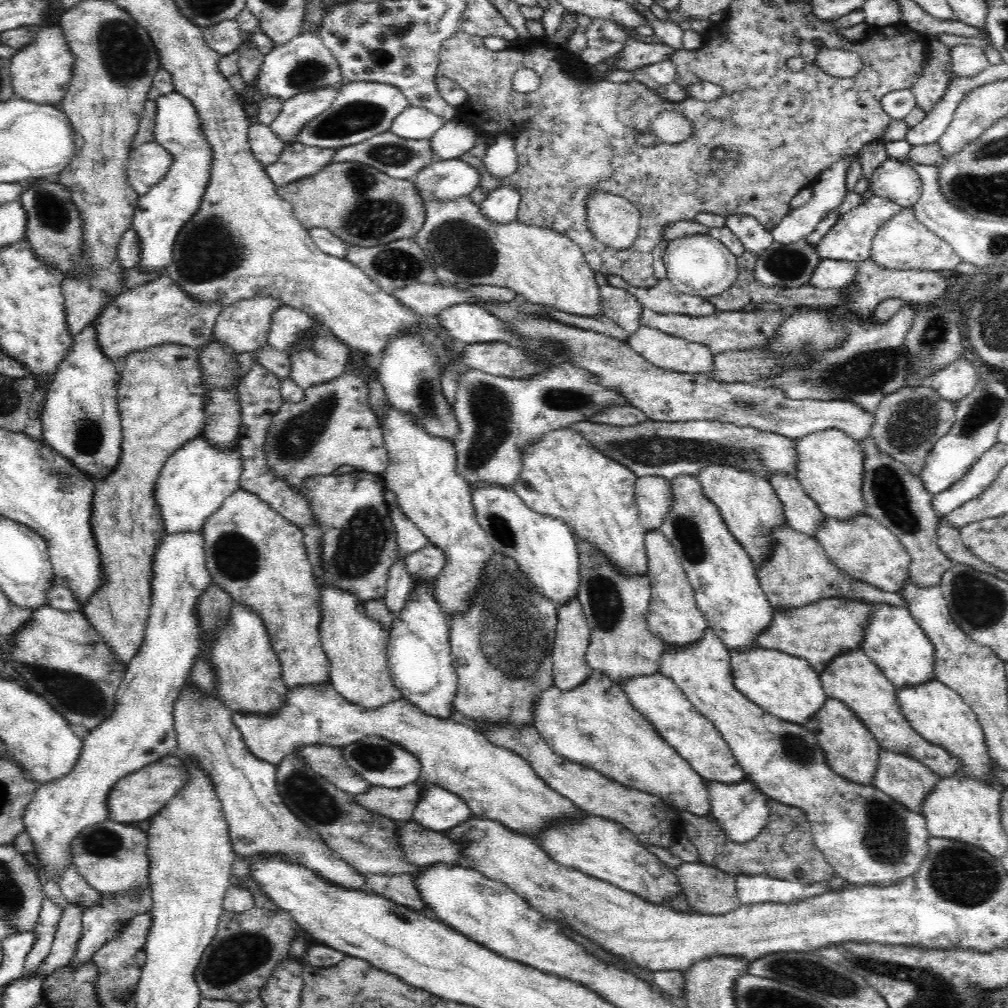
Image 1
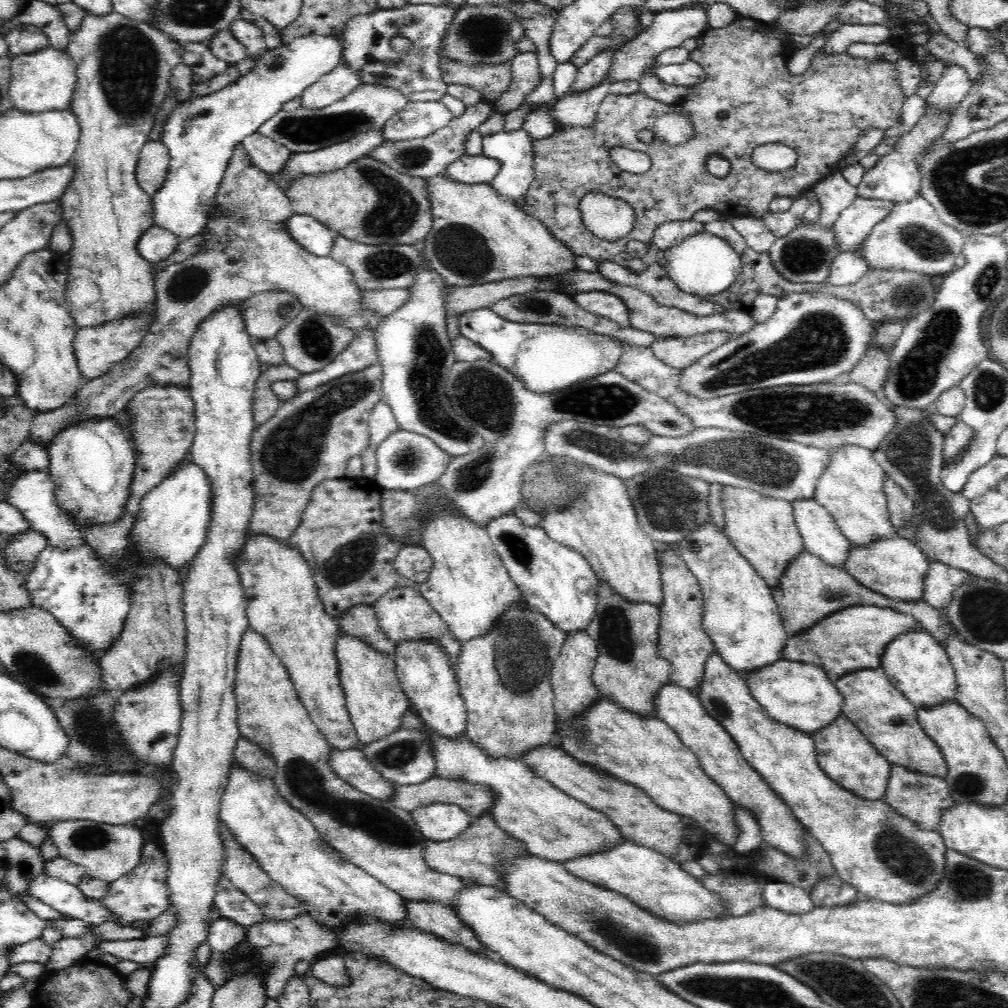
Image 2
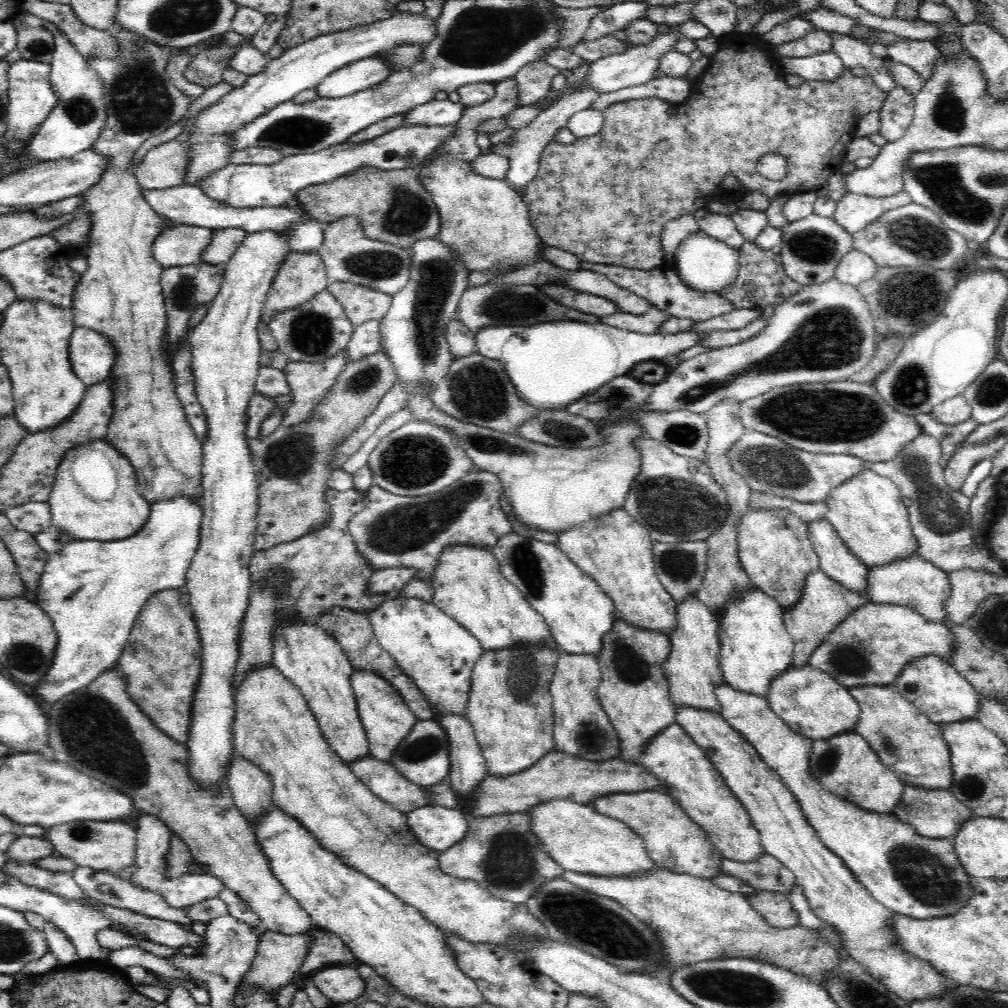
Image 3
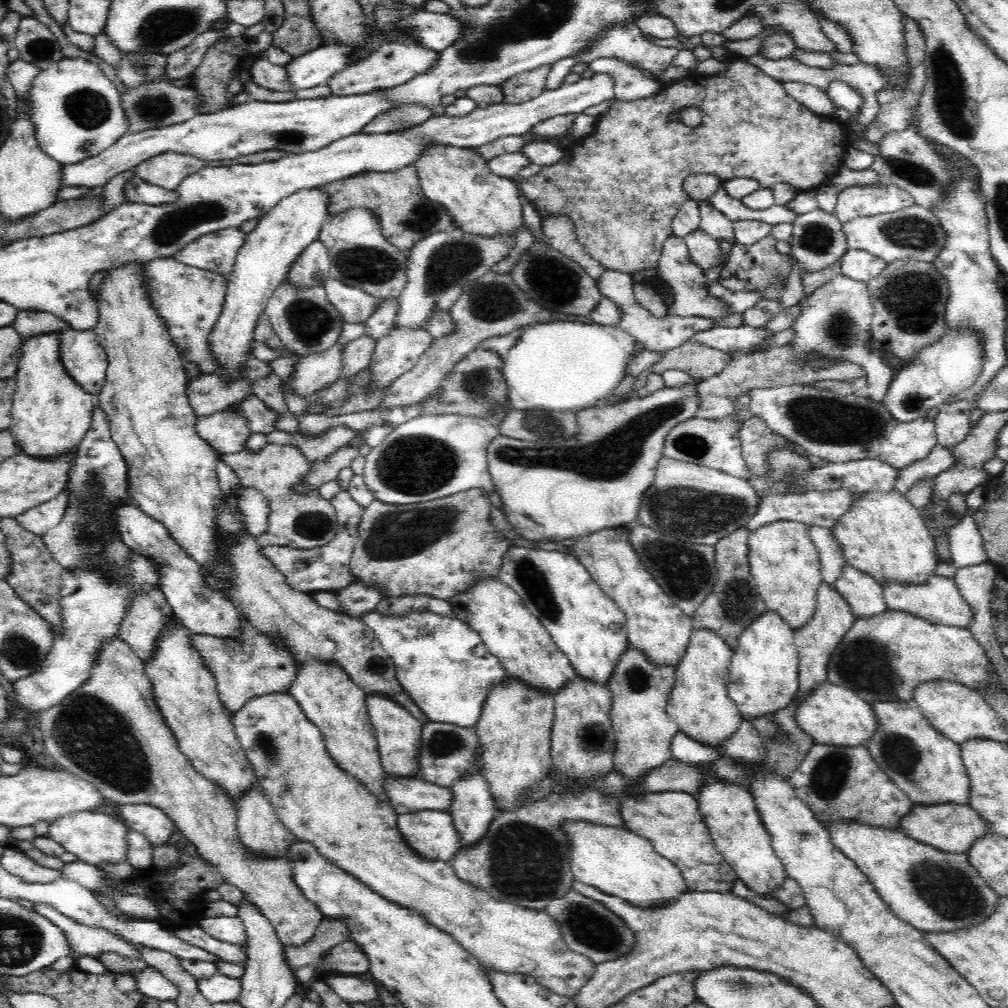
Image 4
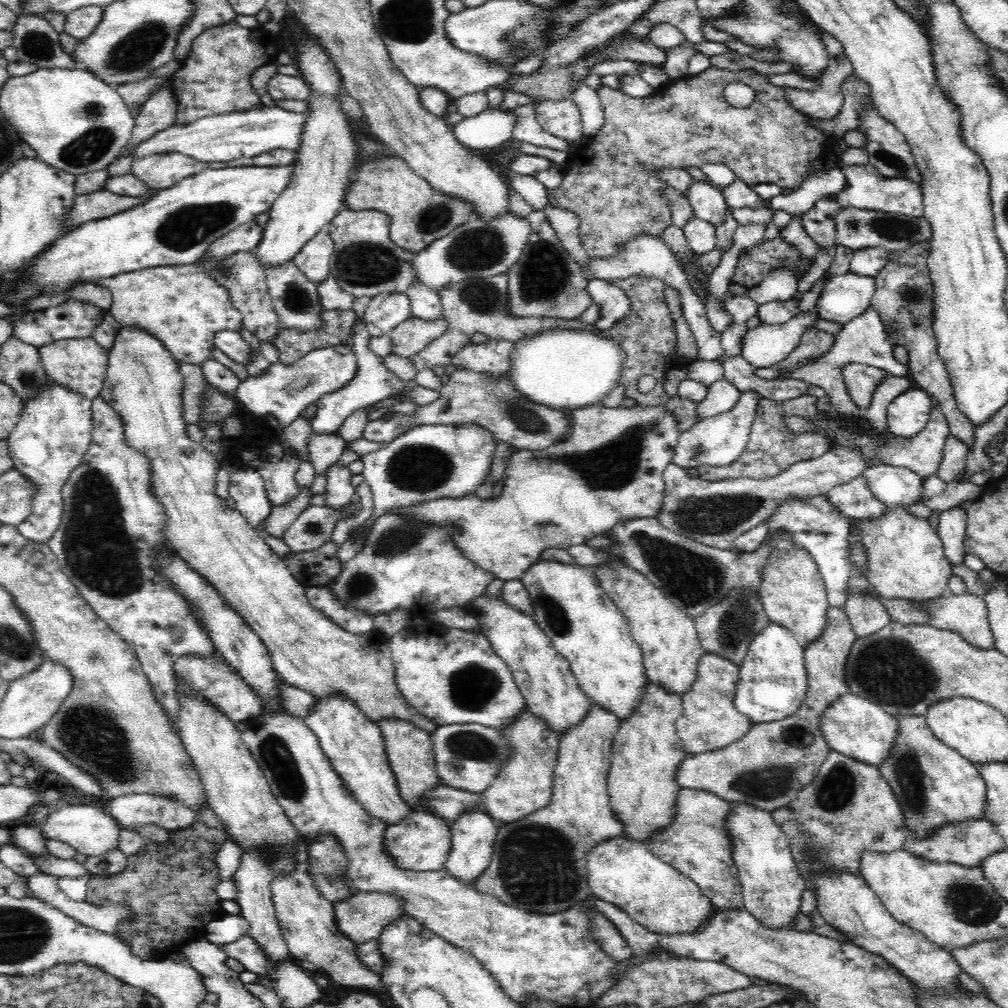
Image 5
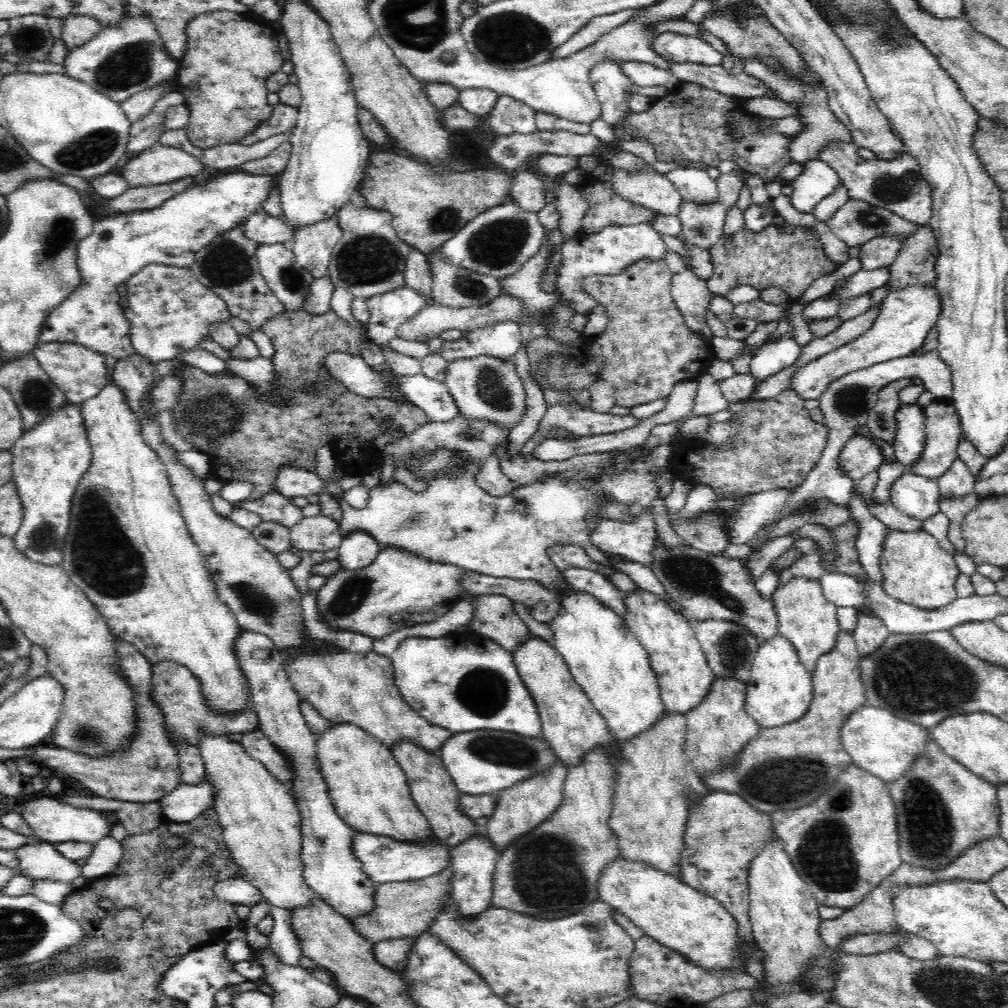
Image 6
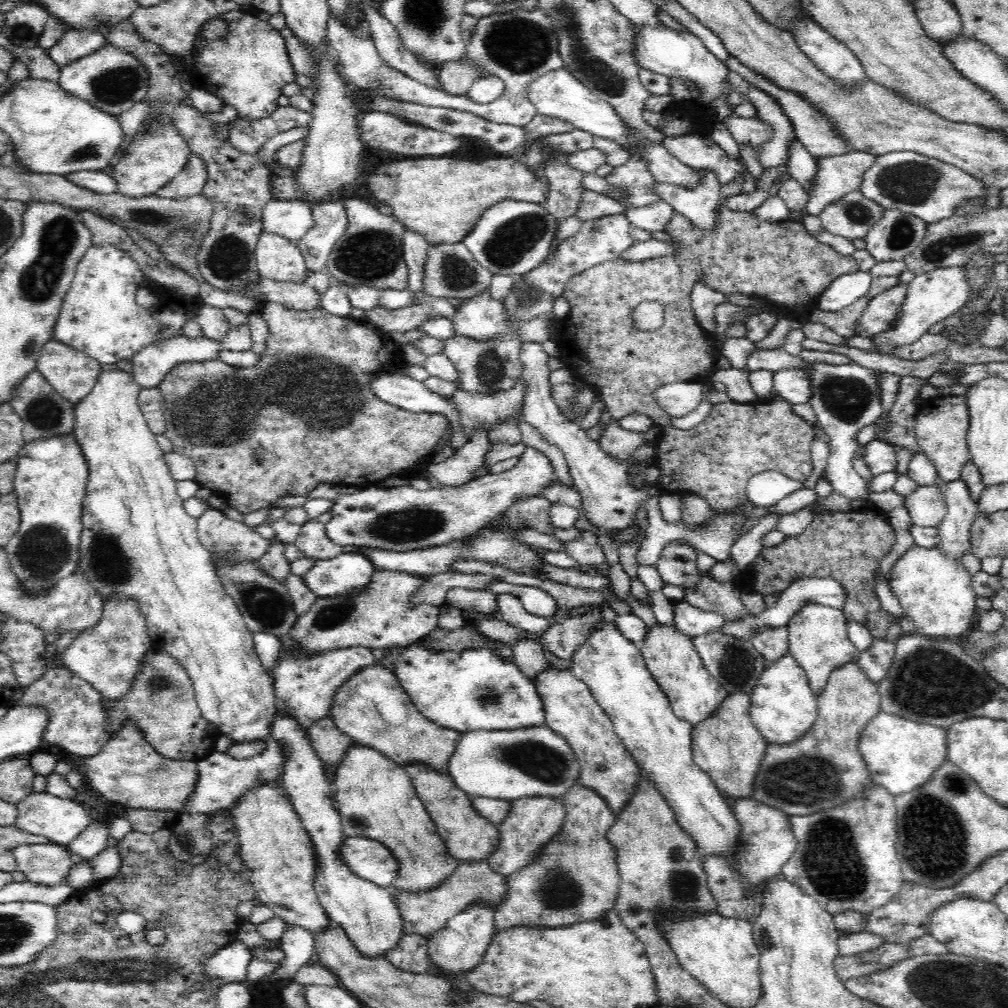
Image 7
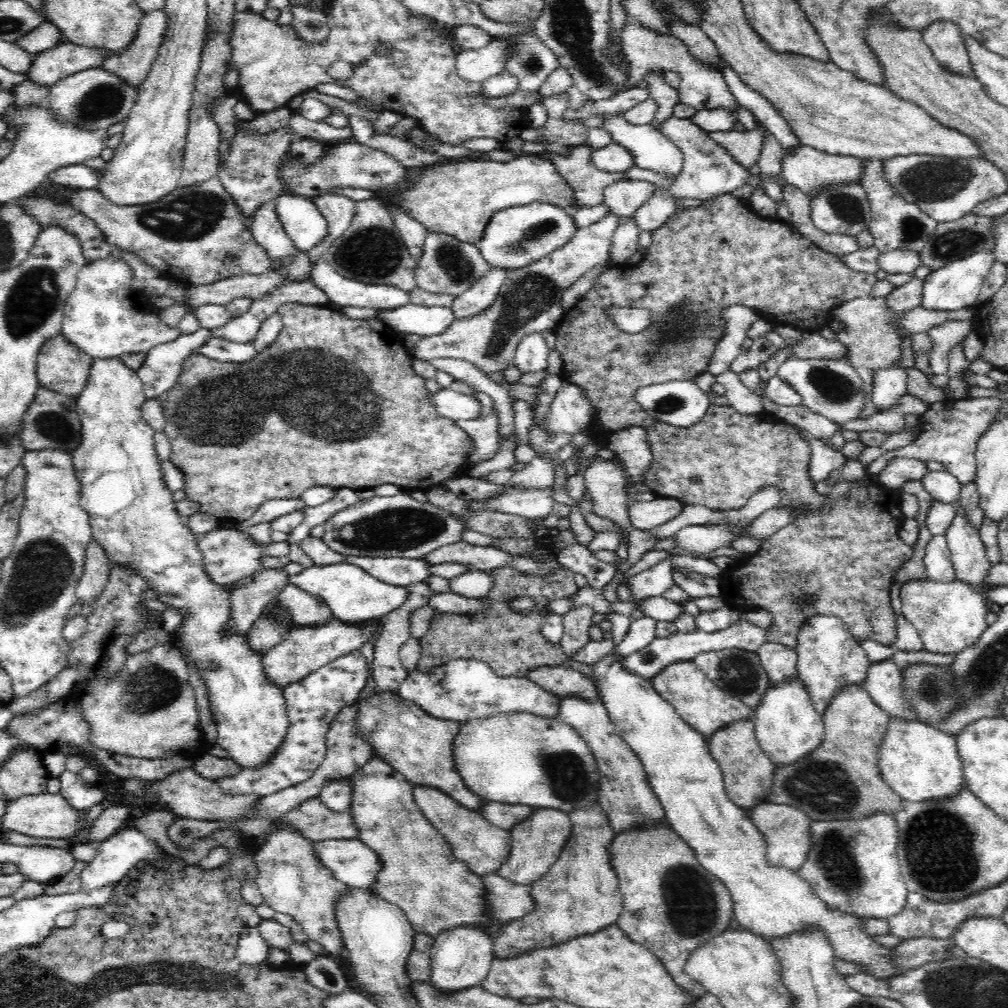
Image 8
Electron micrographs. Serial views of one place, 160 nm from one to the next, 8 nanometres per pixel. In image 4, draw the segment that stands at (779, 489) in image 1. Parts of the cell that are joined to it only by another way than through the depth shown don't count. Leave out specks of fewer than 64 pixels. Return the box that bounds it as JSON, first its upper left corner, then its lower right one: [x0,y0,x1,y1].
[834,562,888,618]

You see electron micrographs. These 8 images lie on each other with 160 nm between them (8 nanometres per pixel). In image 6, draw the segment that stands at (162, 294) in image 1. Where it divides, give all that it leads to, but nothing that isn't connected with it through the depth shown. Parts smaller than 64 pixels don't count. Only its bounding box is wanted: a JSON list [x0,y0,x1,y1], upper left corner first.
[33,342,111,402]

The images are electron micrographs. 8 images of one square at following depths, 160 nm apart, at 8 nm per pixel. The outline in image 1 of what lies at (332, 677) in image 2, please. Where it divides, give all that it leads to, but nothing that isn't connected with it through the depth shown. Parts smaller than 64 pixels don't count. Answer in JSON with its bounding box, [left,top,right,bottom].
[202,487,330,686]

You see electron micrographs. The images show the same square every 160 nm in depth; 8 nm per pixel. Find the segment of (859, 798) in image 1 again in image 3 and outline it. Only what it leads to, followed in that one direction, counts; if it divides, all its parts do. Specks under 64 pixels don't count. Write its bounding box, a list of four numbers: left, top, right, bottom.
[714,680,970,918]

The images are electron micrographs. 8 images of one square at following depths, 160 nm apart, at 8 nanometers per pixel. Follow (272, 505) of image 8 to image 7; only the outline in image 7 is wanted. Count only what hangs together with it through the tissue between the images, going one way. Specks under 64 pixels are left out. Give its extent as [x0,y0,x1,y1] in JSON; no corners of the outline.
[274,447,556,552]

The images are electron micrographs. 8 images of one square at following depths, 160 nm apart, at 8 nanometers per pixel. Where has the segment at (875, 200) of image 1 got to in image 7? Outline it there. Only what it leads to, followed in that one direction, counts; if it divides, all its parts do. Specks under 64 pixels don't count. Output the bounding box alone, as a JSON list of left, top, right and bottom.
[726,54,988,224]

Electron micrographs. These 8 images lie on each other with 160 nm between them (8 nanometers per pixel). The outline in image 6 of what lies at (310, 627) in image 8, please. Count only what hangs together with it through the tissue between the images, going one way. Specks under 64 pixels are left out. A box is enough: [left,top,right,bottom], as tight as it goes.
[317,545,467,639]

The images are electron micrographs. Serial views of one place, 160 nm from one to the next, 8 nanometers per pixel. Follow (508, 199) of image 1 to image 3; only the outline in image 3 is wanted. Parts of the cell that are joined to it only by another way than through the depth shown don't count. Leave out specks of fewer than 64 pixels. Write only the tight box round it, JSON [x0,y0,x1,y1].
[488,80,600,192]

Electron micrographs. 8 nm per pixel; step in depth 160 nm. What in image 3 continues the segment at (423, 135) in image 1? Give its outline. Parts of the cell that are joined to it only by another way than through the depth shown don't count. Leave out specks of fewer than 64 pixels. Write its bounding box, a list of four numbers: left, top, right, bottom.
[400,100,466,127]

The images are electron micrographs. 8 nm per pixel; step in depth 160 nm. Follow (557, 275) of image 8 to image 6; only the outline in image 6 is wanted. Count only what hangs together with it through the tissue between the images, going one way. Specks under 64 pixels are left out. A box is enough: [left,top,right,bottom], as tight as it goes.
[443,223,668,429]

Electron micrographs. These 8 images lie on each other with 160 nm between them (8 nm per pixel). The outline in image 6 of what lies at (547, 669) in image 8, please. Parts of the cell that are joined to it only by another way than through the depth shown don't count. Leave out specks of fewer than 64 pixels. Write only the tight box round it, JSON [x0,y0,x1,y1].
[466,595,529,651]

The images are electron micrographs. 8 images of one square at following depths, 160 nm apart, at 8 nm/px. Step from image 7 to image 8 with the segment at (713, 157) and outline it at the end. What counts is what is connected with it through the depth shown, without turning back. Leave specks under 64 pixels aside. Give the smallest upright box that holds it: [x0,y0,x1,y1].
[706,114,770,169]

